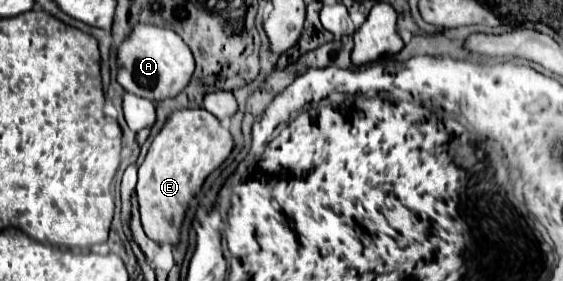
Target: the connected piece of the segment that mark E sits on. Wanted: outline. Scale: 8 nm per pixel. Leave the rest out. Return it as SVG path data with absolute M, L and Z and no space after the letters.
M205 109L173 111L165 127L153 139L145 161L139 165L137 201L141 207L141 223L149 239L155 243L177 245L185 211L203 187L209 173L213 173L233 151L233 137L229 129L221 127L219 119Z

